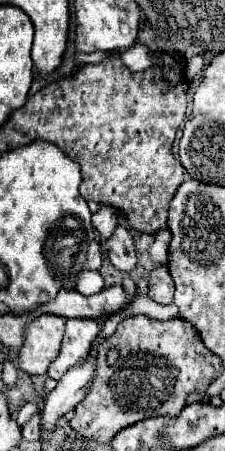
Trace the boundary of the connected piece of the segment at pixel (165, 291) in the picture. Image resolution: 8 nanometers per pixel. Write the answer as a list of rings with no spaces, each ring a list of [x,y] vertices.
[[[156,268],[152,270],[148,278],[148,288],[150,288],[150,298],[156,300],[158,304],[172,304],[174,296],[174,282],[170,280],[168,268]]]

